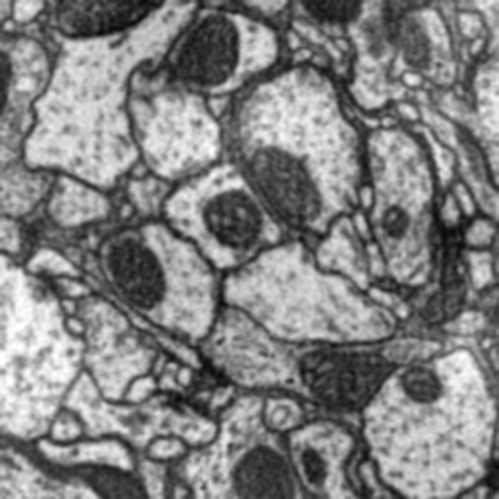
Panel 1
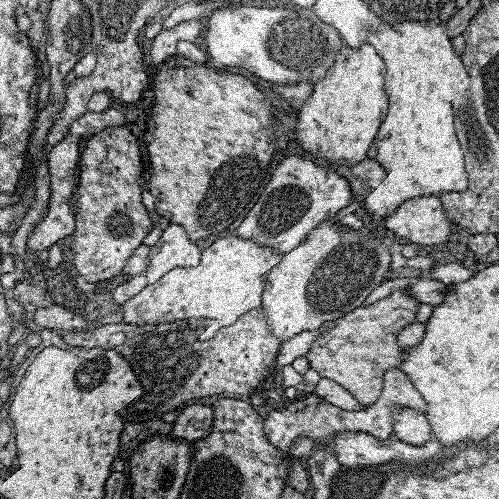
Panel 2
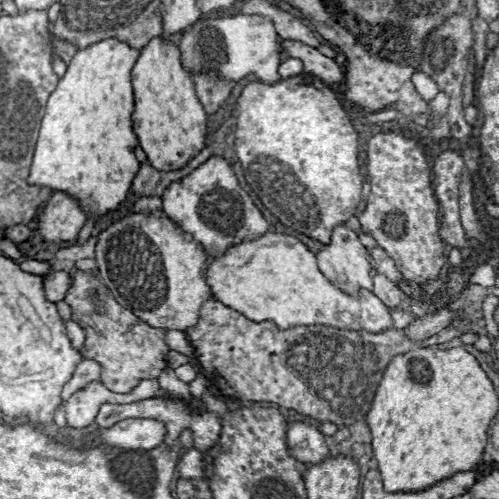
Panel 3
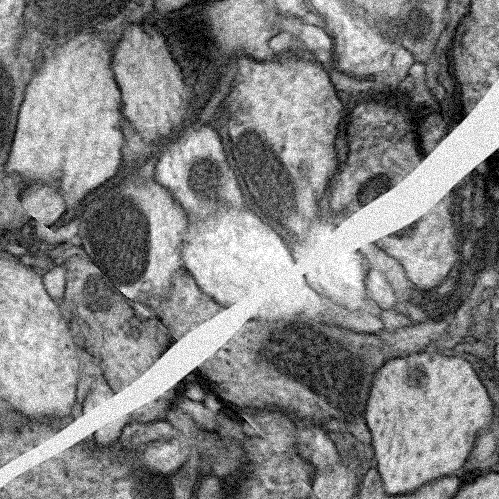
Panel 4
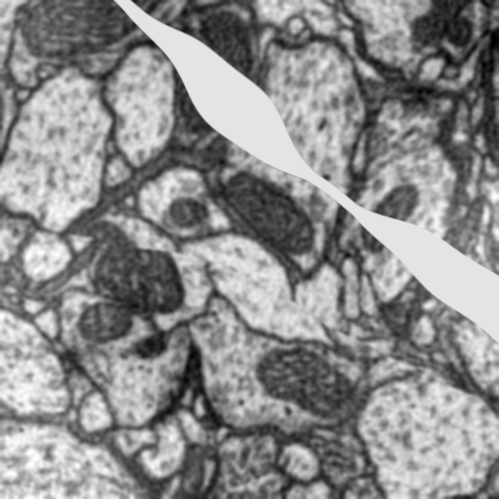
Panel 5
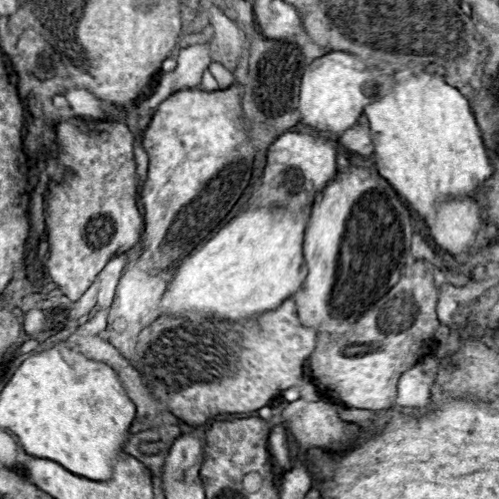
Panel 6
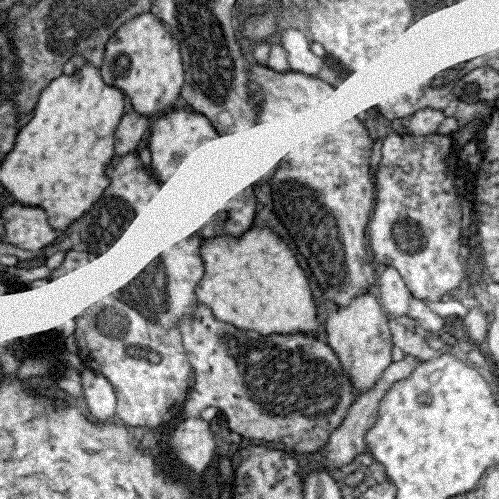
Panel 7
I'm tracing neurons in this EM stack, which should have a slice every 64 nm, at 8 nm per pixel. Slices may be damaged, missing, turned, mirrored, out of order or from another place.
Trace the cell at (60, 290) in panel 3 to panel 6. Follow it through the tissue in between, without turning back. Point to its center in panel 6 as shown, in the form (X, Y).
(446, 308)

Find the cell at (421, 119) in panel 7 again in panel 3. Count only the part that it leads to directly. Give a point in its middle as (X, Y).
(426, 88)

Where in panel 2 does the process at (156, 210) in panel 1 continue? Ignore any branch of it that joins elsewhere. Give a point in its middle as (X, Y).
(365, 176)

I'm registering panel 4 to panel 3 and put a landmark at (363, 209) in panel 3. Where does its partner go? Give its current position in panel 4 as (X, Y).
(336, 182)

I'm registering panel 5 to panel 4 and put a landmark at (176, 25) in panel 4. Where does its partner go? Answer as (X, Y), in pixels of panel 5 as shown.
(209, 25)

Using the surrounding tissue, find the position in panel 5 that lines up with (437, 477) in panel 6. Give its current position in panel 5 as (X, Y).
(77, 497)

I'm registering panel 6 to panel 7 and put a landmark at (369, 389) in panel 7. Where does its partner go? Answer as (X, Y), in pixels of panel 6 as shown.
(126, 363)

